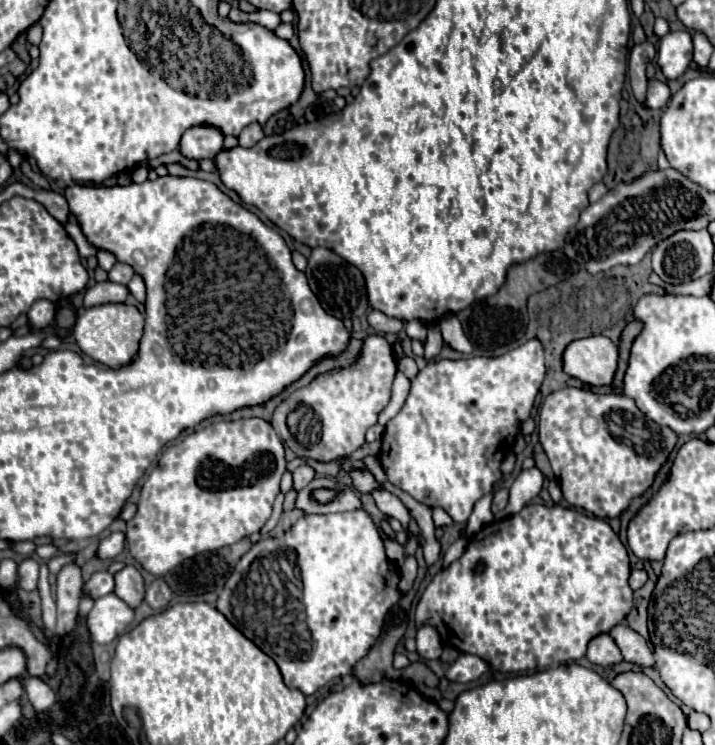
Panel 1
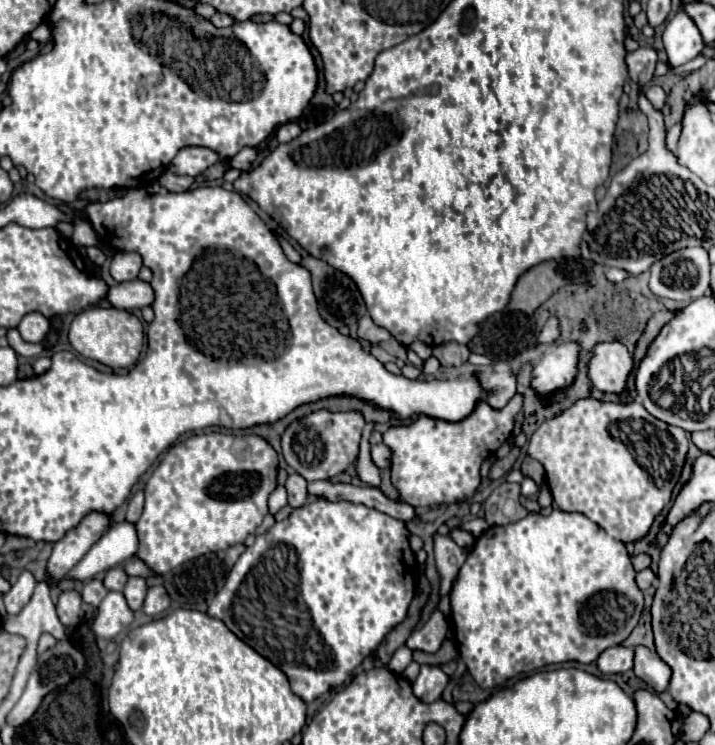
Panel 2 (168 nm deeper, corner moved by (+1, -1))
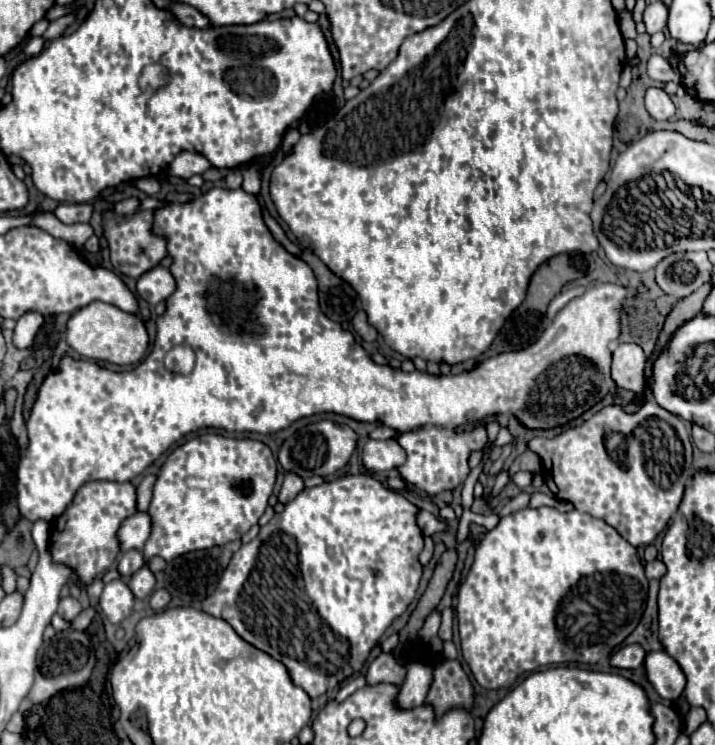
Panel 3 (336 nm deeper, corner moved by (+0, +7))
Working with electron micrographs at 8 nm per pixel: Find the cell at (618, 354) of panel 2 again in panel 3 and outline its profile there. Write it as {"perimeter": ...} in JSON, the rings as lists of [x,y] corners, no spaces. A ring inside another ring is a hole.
{"perimeter":[[[616,344],[612,350],[612,380],[618,388],[640,394],[644,390],[646,354],[638,344]]]}

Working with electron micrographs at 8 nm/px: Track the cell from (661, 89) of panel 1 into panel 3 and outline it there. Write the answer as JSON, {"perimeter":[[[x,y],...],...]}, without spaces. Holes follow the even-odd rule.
{"perimeter":[[[662,88],[646,90],[646,110],[654,120],[668,120],[674,116],[674,104]]]}

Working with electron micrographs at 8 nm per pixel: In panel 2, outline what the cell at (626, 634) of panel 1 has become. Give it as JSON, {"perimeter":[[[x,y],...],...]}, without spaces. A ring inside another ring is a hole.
{"perimeter":[[[645,646],[635,648],[635,674],[641,678],[653,692],[661,694],[667,690],[671,680],[671,668]]]}

